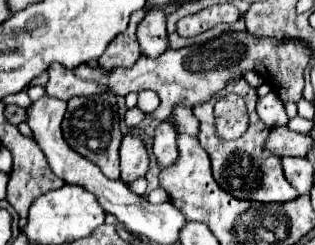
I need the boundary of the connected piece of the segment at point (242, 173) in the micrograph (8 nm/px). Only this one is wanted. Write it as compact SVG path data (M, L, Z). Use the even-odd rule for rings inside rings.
M238 76L234 80L230 80L226 84L224 90L220 90L218 94L214 94L214 98L210 98L208 102L204 104L198 104L194 106L194 116L198 118L200 122L200 132L198 132L198 140L200 140L200 146L208 152L210 156L210 162L212 162L212 176L214 180L226 190L230 192L234 198L240 198L240 200L250 200L250 202L262 202L262 204L268 204L268 202L290 202L298 196L298 192L288 184L288 180L284 178L284 172L282 172L282 164L280 164L280 158L274 154L274 152L268 152L264 150L262 144L258 144L258 138L256 138L256 128L258 128L258 114L256 114L256 90L252 86L248 86L248 82ZM230 92L236 92L240 94L244 100L246 100L246 106L248 106L248 114L250 114L250 126L246 130L246 134L240 138L240 140L234 140L234 142L226 142L226 140L220 140L216 136L216 130L214 130L214 104L218 98L222 98L224 94L230 94Z

